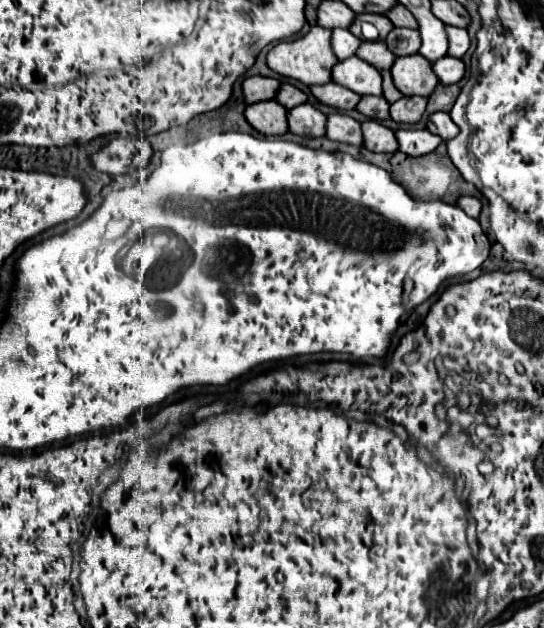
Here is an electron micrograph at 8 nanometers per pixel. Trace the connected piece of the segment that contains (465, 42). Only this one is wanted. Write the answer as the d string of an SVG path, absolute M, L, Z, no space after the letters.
M446 25L444 31L446 31L446 37L448 37L448 55L462 57L468 51L468 47L470 47L470 39L468 39L466 29Z

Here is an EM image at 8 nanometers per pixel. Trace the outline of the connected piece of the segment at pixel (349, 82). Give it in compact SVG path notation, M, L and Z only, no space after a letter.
M356 55L338 61L332 67L332 81L352 89L358 95L382 95L380 73L370 63L358 59Z

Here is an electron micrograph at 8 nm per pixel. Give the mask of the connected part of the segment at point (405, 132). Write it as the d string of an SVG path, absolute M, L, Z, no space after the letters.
M398 129L394 131L394 135L398 139L400 151L414 157L432 153L442 143L442 139L428 129Z

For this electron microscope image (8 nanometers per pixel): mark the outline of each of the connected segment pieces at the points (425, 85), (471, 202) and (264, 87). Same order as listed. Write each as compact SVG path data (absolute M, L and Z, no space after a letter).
M418 53L396 57L390 71L392 71L396 89L408 97L412 97L412 95L428 97L434 91L434 87L438 85L438 79L432 71L432 63L426 61Z
M460 195L458 199L456 199L456 205L458 207L462 207L470 217L478 217L480 215L480 209L482 209L482 203L480 203L480 199L476 199L476 197L470 197L470 195Z
M260 75L246 77L246 79L242 81L244 103L250 105L250 103L256 103L256 101L274 99L278 87L280 87L280 81L278 81L278 79L272 79L272 77L260 77Z

